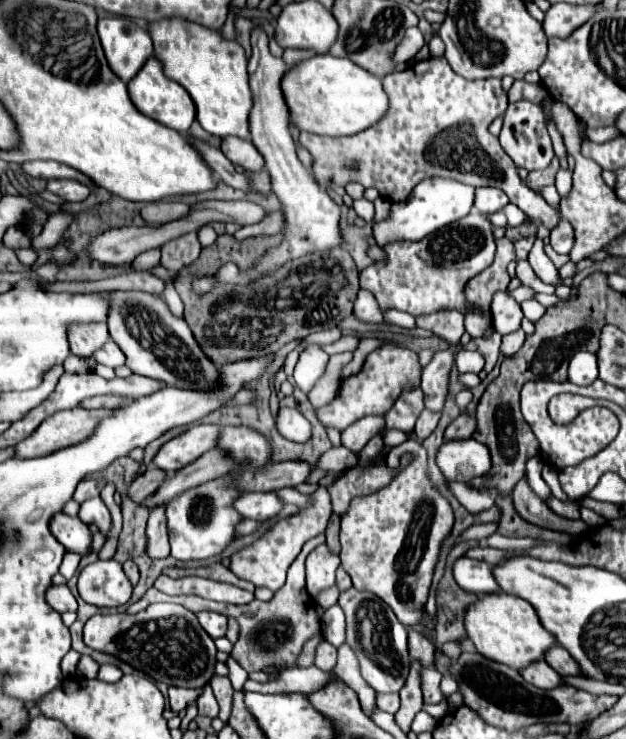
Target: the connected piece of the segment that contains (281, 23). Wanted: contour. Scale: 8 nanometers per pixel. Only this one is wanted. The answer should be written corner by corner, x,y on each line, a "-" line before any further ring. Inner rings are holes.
293,1
283,7
275,25
281,47
303,47
327,53
337,37
337,21
319,1

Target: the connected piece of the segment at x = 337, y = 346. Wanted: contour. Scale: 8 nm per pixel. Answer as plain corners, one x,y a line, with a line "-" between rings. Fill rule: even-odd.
355,333
343,335
339,341
335,341
335,343
331,343
331,345
325,345
325,351
327,351
329,355
343,353
343,351
355,351
355,349
359,347
359,341
361,341
361,339
359,339

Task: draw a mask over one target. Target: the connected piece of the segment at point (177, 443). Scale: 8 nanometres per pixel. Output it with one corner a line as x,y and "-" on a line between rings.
193,425
185,433
165,443
153,463
169,473
179,471
179,467
193,463
199,455
215,449
215,439
219,439
219,431
219,425

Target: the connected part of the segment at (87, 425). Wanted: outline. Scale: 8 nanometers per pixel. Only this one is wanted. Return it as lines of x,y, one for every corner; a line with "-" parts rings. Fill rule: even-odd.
75,407
71,411
55,413
45,419
31,437
15,445
15,457
43,457
51,451
59,451
59,447
71,447
71,443
81,443
83,439
87,439
87,435
91,435
91,431
95,431
95,423
99,423
99,419
107,415
107,411
115,409
87,411

